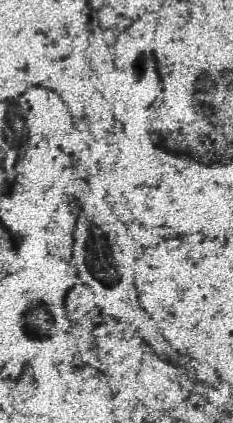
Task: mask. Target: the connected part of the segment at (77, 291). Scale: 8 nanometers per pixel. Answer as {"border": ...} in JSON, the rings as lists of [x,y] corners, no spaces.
{"border":[[[76,286],[66,294],[66,314],[70,326],[76,326],[76,322],[84,318],[92,318],[94,312],[96,312],[96,300],[90,288]]]}

